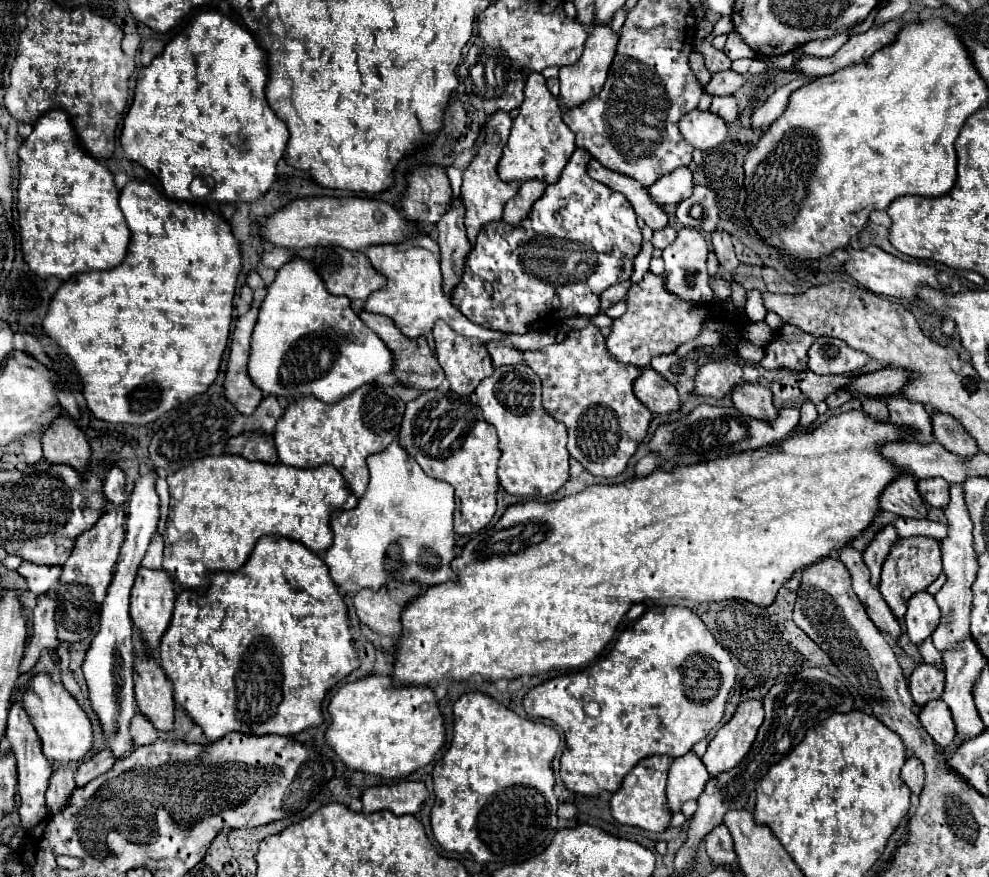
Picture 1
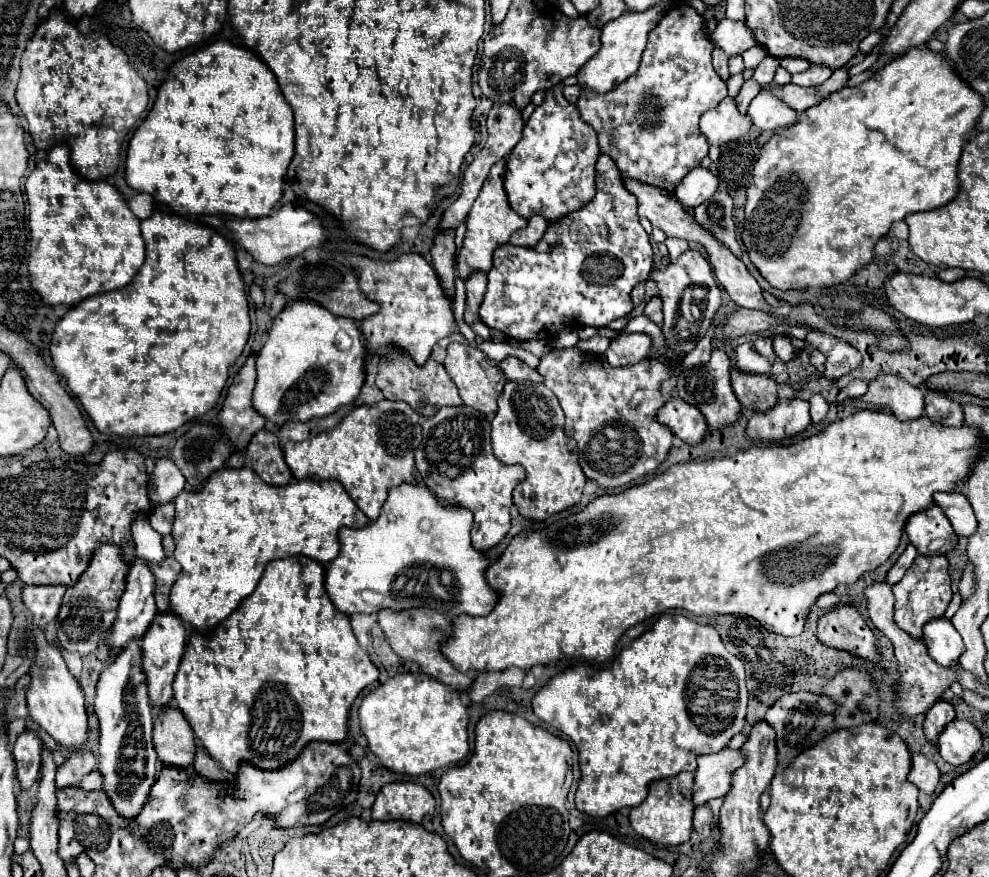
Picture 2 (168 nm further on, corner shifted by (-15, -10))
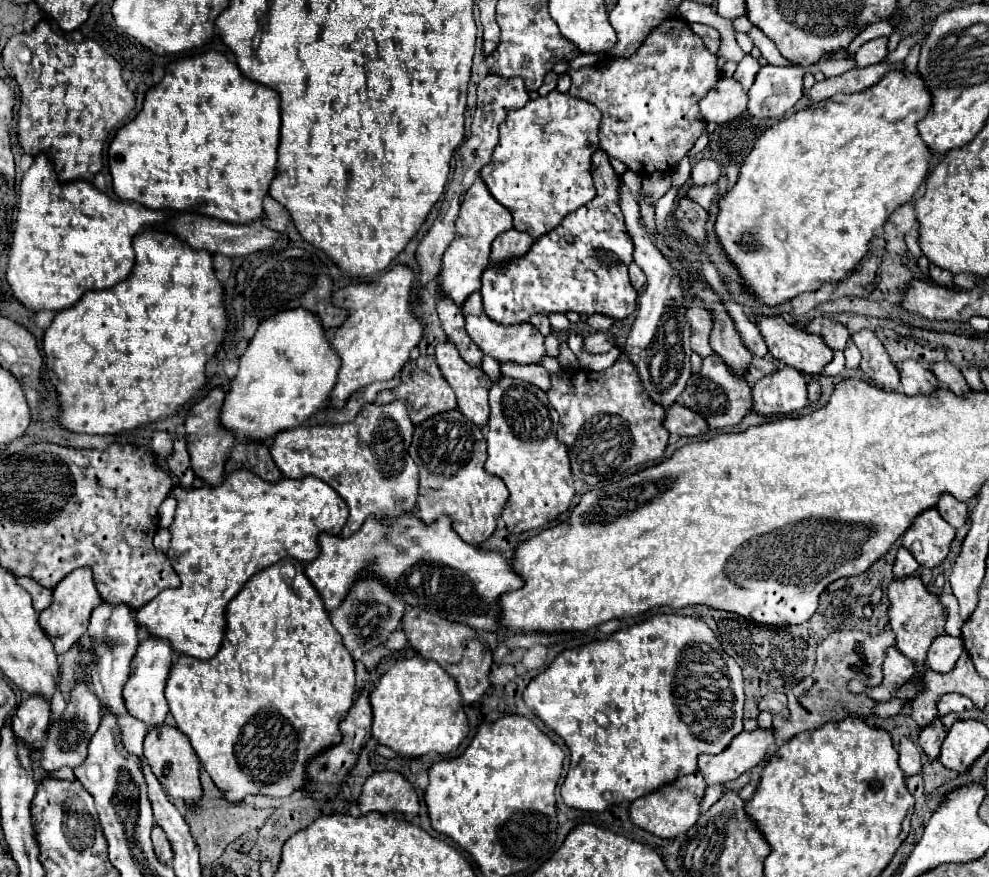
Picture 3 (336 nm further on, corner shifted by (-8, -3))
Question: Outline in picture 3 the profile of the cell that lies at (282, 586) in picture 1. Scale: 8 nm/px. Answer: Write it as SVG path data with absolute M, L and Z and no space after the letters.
M293 562L295 564L295 578L293 578L293 586L289 586L281 574L279 574L279 566L269 566L265 570L261 570L259 574L255 574L239 592L237 598L233 598L227 606L227 632L221 644L221 650L217 652L217 656L213 656L211 660L197 660L191 656L179 656L179 660L173 664L169 680L167 680L167 688L165 688L165 696L167 702L171 706L171 714L175 718L175 726L189 738L193 750L197 752L201 766L205 768L205 772L211 776L211 780L215 782L215 786L223 792L223 796L231 802L231 804L239 804L243 802L247 796L251 794L261 794L261 796L291 796L293 792L305 788L307 784L307 764L321 752L325 752L327 748L335 746L341 742L341 732L339 732L339 722L347 716L351 704L353 704L353 694L355 694L355 664L353 658L349 654L349 650L341 644L341 636L339 632L333 628L333 624L329 622L329 616L321 604L321 598L317 594L317 590L311 586L311 582L307 580L305 572L303 572L303 564Z

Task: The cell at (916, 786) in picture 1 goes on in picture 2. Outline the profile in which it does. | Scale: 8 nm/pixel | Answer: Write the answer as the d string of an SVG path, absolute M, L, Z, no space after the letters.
M920 753L912 755L912 771L908 775L908 779L924 793L934 793L934 789L940 783L942 773L938 771L936 763Z

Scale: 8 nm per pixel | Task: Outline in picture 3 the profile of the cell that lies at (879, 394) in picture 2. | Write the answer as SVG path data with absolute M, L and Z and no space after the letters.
M861 330L851 336L851 340L861 350L861 372L873 380L877 386L885 390L897 390L899 388L899 372L897 366L889 360L889 354L885 352L883 344L877 340L877 336L871 330Z

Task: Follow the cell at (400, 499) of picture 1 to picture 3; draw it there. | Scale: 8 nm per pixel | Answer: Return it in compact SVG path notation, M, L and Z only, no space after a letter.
M405 514L391 524L371 518L349 538L323 532L319 534L319 556L305 566L305 574L323 598L325 608L333 610L345 598L345 592L349 592L361 568L377 572L409 606L425 608L447 620L495 634L503 634L503 626L497 622L501 618L499 598L523 586L521 576L515 574L505 556L463 542L451 530L447 516L441 516L429 526L415 514Z

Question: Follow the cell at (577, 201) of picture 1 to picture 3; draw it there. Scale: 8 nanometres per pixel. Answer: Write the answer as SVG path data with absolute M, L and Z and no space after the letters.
M597 150L593 154L591 162L593 162L591 174L593 174L595 190L597 190L595 198L591 202L583 204L579 210L567 214L563 218L563 224L557 226L557 230L551 230L545 236L541 236L539 240L535 240L531 250L525 256L511 260L503 268L489 268L485 272L481 296L483 296L485 312L489 314L491 320L509 326L509 324L529 322L529 318L537 312L551 314L551 312L567 312L567 310L575 310L575 312L587 314L587 316L589 314L603 314L603 316L609 316L613 320L623 320L629 314L633 314L633 310L637 306L637 292L631 286L629 274L627 274L627 266L633 260L631 258L633 242L625 230L621 208L617 208L619 176L611 168L605 152Z

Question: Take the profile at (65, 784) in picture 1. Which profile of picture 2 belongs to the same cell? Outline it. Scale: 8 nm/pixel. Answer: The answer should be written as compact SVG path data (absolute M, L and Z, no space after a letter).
M86 747L84 751L80 751L80 755L70 755L62 765L60 771L56 773L56 787L64 789L64 787L76 787L90 771L94 771L98 767L98 759L96 755L92 755L92 751Z

